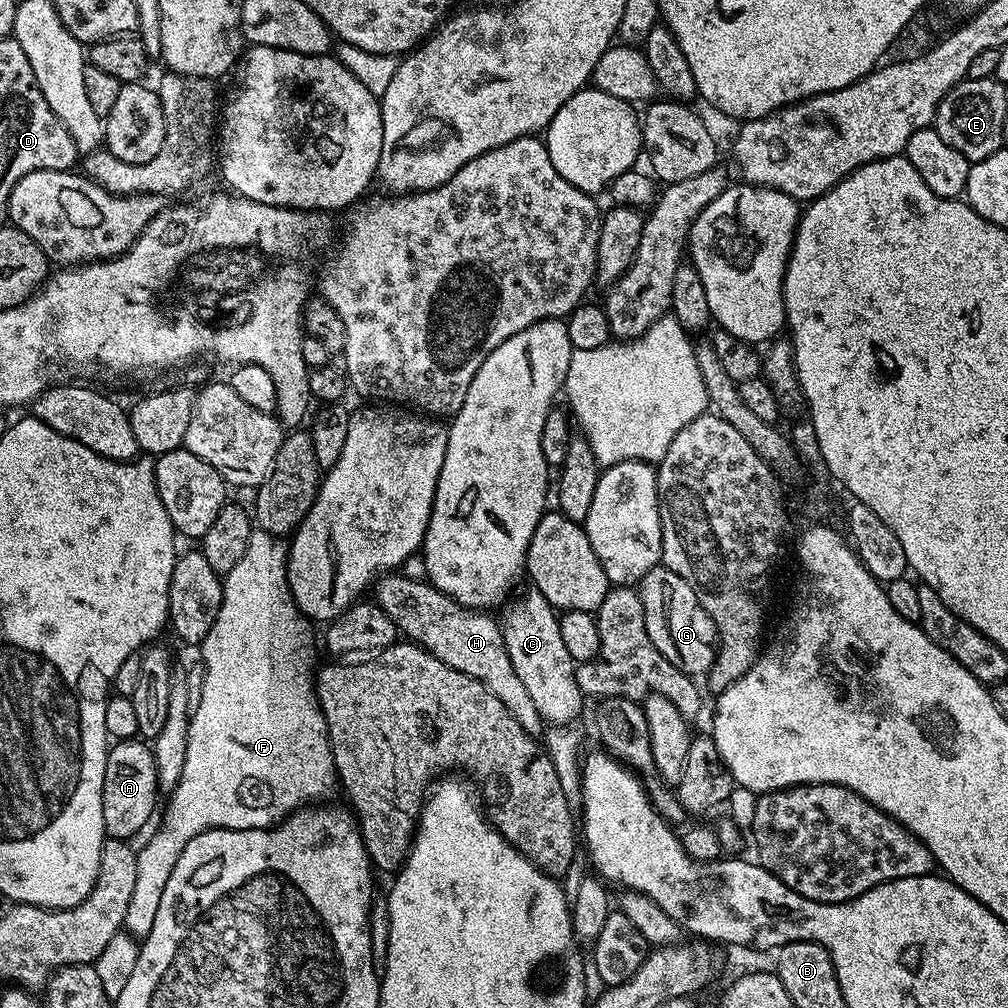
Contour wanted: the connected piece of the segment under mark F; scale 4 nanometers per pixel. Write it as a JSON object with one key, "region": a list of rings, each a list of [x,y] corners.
{"region":[[[253,531],[246,554],[242,554],[238,566],[223,577],[223,582],[224,597],[218,618],[214,618],[210,634],[206,634],[204,643],[198,648],[204,666],[202,702],[191,709],[181,780],[167,797],[168,809],[160,829],[148,840],[149,846],[156,848],[164,860],[141,858],[138,862],[134,894],[124,919],[128,926],[147,926],[154,922],[160,891],[166,886],[166,878],[170,878],[170,870],[174,870],[174,861],[182,850],[186,850],[190,838],[198,838],[198,834],[211,828],[270,828],[309,802],[323,801],[320,799],[338,784],[332,748],[328,744],[326,718],[316,697],[310,621],[297,608],[292,591],[288,589],[285,541],[268,532]]]}

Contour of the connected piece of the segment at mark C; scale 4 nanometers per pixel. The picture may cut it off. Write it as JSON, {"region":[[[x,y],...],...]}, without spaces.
{"region":[[[525,588],[521,596],[513,595],[502,608],[504,618],[499,625],[505,639],[506,653],[543,723],[548,726],[575,725],[586,703],[584,691],[578,686],[576,677],[578,665],[570,658],[562,642],[557,609],[537,588]]]}

